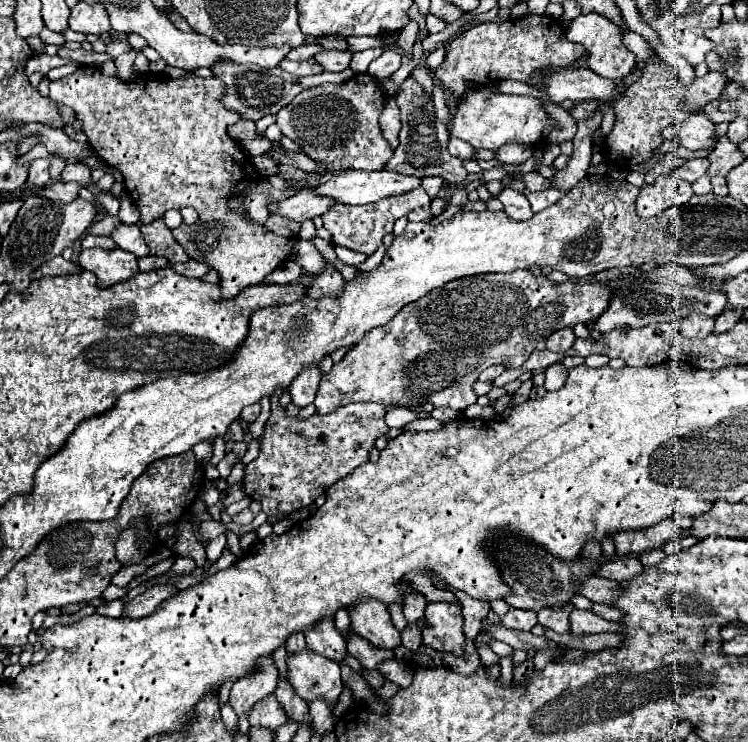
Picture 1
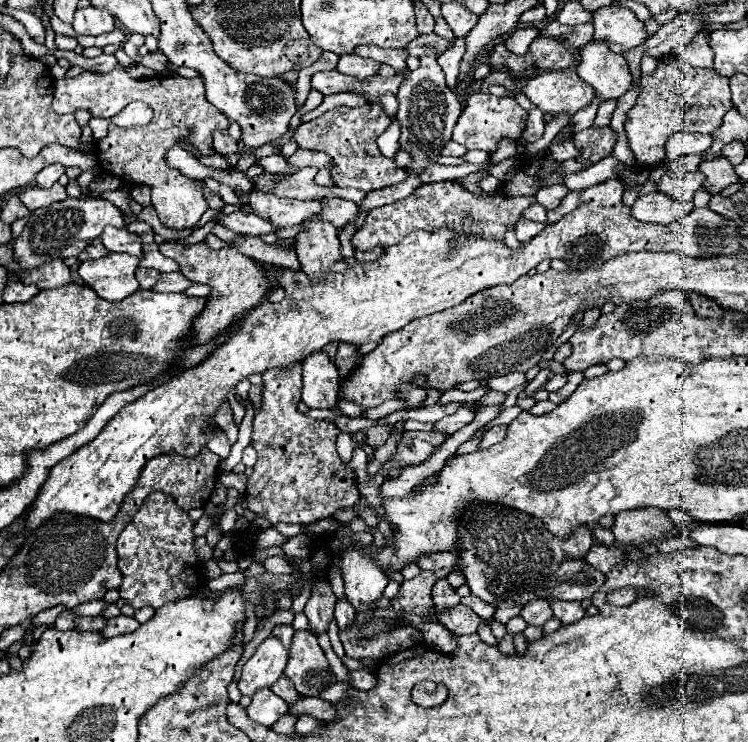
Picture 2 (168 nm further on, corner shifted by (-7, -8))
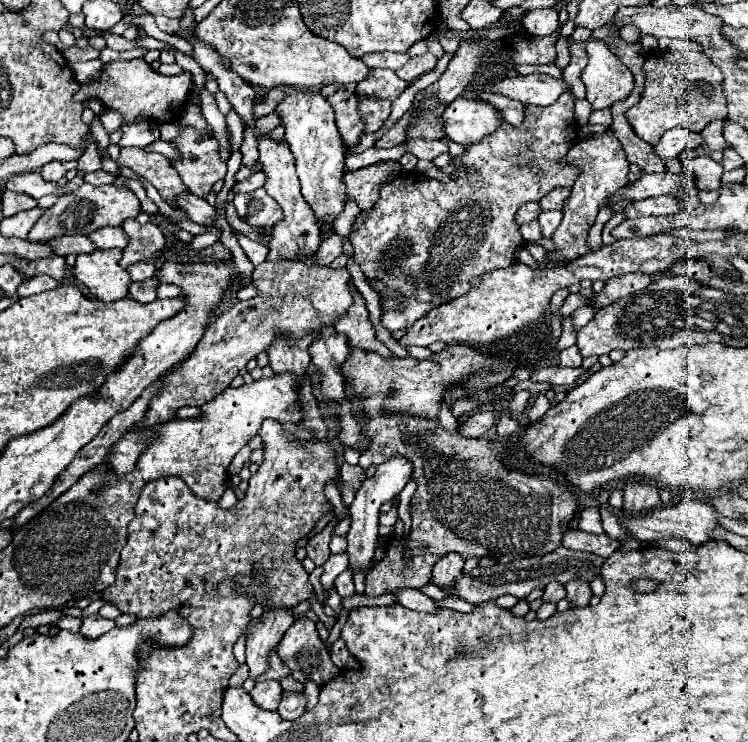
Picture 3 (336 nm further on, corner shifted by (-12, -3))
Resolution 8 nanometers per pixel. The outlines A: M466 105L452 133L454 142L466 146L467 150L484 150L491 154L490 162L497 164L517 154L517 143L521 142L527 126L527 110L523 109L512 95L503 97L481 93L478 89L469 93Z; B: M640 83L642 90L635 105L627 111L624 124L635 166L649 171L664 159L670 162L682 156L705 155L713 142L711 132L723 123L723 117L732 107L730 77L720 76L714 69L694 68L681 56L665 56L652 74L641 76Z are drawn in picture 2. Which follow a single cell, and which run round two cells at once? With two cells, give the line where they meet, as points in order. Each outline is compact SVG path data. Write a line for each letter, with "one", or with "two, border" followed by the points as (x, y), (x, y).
A: two, border (516, 143), (505, 137), (496, 146), (492, 154)
B: two, border (710, 134), (687, 130), (677, 131), (665, 143), (665, 158)

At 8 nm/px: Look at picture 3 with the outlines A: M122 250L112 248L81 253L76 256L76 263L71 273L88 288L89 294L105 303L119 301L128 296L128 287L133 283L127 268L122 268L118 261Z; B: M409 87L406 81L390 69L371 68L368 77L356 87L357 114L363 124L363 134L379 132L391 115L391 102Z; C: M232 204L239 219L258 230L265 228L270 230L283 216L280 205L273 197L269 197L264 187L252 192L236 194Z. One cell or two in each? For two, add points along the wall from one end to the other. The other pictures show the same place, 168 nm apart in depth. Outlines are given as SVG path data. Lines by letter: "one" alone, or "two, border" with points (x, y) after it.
A: one
B: two, border (357, 94), (367, 93), (371, 96), (391, 101)
C: one

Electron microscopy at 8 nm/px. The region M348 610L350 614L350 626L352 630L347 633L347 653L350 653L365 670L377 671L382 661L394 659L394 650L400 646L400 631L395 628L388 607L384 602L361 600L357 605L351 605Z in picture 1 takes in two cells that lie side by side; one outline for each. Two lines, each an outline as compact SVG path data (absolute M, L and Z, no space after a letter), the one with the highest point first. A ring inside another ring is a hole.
M361 600L357 605L351 605L350 626L365 641L370 641L377 649L394 651L400 646L400 631L395 628L388 607L384 602Z
M350 630L346 636L347 653L350 653L365 670L377 671L382 661L394 659L394 652L377 649L370 641L365 641L356 632Z

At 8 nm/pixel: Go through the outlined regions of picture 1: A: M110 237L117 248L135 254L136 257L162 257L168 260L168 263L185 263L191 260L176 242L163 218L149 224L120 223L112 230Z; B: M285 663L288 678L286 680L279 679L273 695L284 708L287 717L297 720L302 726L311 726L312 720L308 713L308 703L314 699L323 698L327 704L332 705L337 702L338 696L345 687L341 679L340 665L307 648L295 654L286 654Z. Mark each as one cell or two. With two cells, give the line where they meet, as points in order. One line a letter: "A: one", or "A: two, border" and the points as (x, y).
A: two, border (139, 225), (140, 235), (147, 245), (149, 254)
B: two, border (287, 679), (292, 688), (307, 703)

